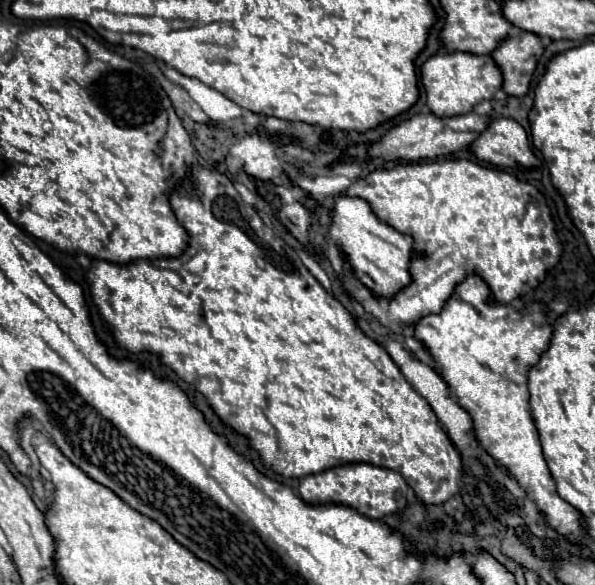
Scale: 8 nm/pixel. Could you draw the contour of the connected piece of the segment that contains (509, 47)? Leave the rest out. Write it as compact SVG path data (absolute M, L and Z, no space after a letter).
M512 28L494 52L494 60L504 74L502 90L510 96L528 94L542 54L544 44L536 34L526 34L524 30Z

